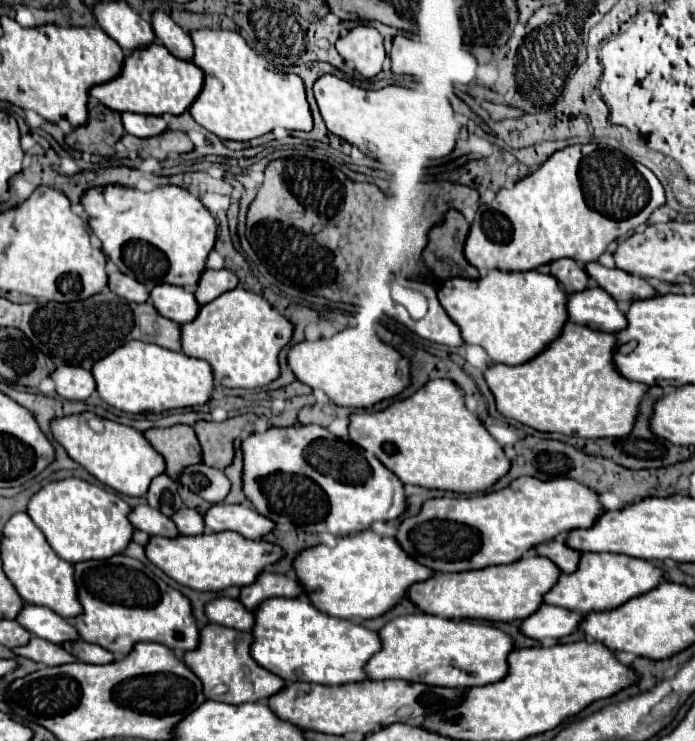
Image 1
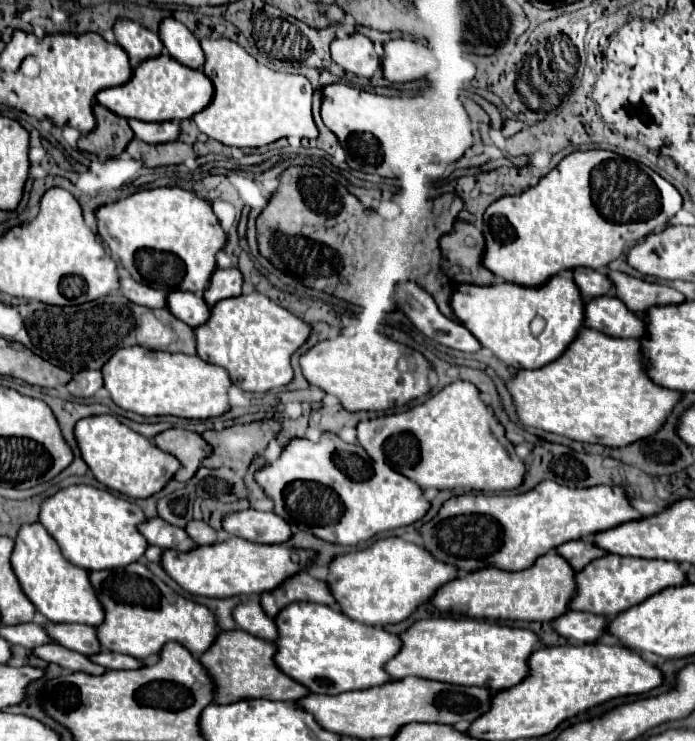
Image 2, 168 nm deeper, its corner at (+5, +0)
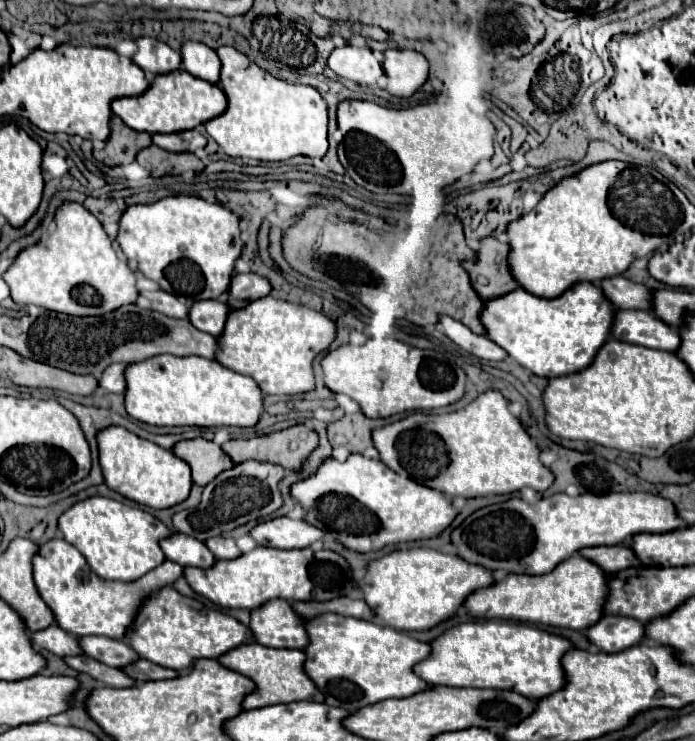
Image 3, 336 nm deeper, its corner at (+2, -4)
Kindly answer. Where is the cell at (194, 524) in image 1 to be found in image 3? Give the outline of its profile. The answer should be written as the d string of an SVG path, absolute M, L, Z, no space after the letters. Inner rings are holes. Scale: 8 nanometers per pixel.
M209 537L205 541L205 545L211 549L211 553L215 555L215 559L235 559L237 555L241 555L241 551L237 549L235 541L233 539L227 539L227 537Z

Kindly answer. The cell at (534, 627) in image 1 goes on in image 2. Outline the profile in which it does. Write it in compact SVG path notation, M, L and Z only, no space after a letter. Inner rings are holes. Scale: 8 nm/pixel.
M568 611L552 621L552 625L562 637L574 639L578 643L596 643L604 633L608 633L606 617L580 611Z

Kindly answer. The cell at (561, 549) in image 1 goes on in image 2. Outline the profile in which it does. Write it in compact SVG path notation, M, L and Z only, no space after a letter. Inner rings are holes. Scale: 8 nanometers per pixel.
M586 539L568 541L568 543L560 545L556 551L558 551L564 559L568 559L570 565L572 565L576 571L584 569L584 565L588 565L590 561L608 555L604 549L600 549L598 545L594 545L592 541L586 541Z

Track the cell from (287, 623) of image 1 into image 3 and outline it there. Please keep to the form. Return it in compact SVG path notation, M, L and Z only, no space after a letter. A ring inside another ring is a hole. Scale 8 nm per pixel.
M323 613L313 619L305 619L303 623L309 635L303 669L325 695L327 705L357 711L377 701L391 697L401 699L429 687L413 673L413 665L429 655L429 643L421 643L375 621L335 613Z

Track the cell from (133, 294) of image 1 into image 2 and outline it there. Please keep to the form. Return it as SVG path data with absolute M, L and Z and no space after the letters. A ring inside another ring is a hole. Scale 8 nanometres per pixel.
M122 277L120 285L122 285L124 297L128 297L136 305L144 305L144 307L150 307L150 309L166 307L166 293L162 293L162 291L150 289L148 285L134 281L132 277Z

